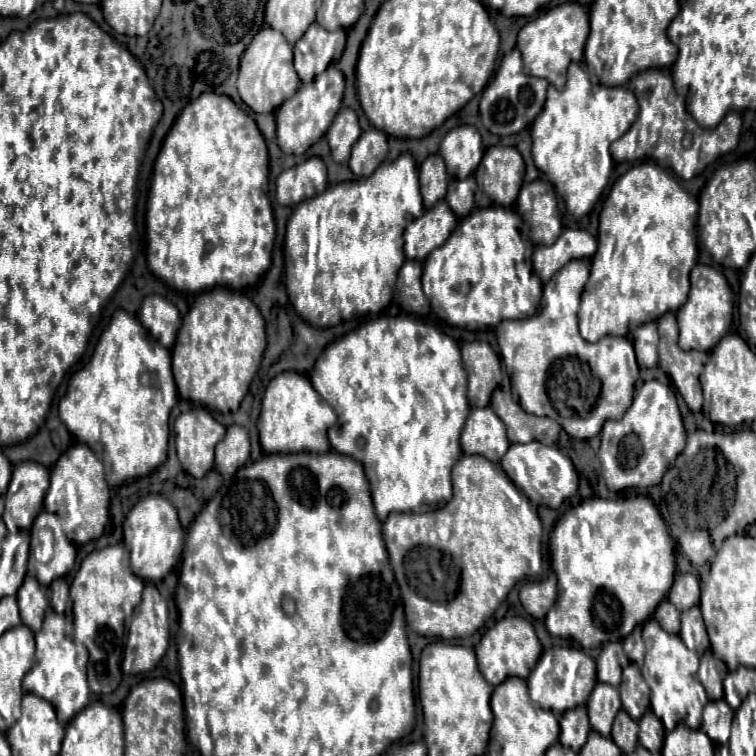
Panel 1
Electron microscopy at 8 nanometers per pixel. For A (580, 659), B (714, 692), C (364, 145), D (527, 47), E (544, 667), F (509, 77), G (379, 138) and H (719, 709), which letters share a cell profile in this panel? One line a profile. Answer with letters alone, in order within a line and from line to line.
A E
B
C G
D
F
H

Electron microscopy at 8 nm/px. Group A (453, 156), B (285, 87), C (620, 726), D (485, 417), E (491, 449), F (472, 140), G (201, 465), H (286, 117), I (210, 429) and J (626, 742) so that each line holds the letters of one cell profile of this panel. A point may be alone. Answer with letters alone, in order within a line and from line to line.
A F
B
C J
D E
G I
H

